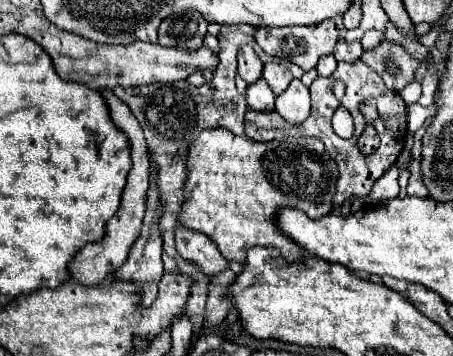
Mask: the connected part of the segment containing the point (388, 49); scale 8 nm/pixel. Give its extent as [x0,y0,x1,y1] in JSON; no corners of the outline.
[360,38,418,92]

